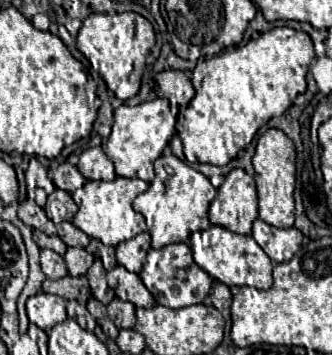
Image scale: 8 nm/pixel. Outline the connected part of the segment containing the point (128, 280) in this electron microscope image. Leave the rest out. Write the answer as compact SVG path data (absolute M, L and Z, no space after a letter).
M116 266L114 270L110 270L106 274L106 280L120 300L132 302L134 306L142 306L142 308L148 308L154 304L154 296L146 290L140 276L124 270L124 266Z

